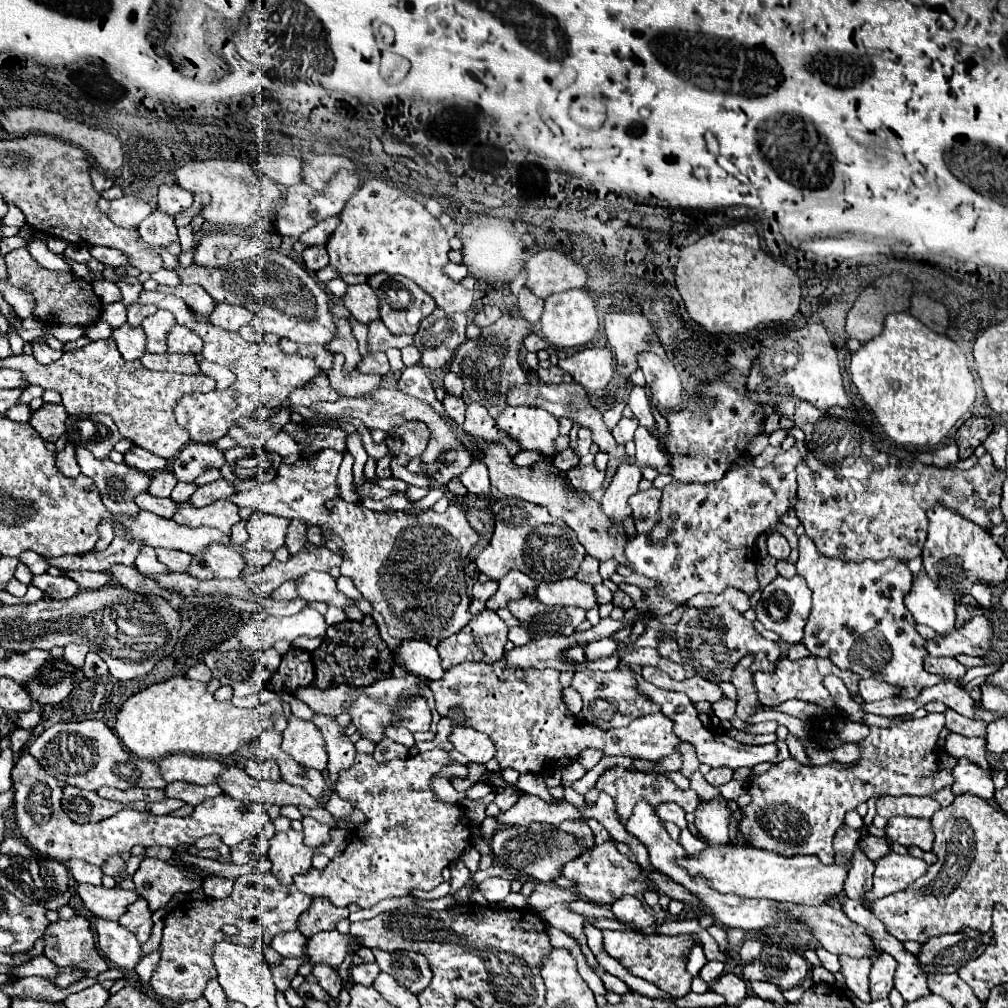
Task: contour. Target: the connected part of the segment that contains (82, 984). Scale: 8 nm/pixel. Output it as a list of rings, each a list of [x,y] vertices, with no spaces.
[[[22,977],[12,985],[4,985],[2,991],[8,997],[16,997],[16,999],[36,999],[36,1001],[64,1001],[70,993],[78,993],[90,985],[94,985],[98,981],[94,979],[82,979],[78,983],[74,983],[68,989],[58,989],[54,987],[50,981],[42,979],[42,977]]]

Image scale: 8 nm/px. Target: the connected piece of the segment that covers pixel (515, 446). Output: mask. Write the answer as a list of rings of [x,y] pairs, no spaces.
[[[470,403],[468,409],[466,409],[466,421],[462,423],[462,429],[476,437],[476,439],[482,439],[486,443],[500,443],[508,449],[508,453],[514,457],[518,451],[522,451],[520,443],[516,443],[516,439],[508,437],[508,433],[500,433],[500,429],[496,427],[494,419],[490,417],[490,413],[486,411],[484,405],[480,403]]]

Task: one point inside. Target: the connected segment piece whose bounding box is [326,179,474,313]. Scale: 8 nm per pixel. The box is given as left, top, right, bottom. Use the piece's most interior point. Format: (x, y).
(382, 230)

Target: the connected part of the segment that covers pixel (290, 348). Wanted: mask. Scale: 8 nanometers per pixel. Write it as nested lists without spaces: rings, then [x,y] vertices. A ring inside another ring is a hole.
[[[280,339],[278,341],[280,349],[284,349],[286,353],[294,353],[294,355],[304,355],[304,357],[312,357],[316,363],[320,363],[320,367],[324,371],[328,371],[332,367],[332,353],[328,349],[324,349],[322,345],[310,343],[310,345],[300,345],[300,343],[292,343],[290,339]]]

